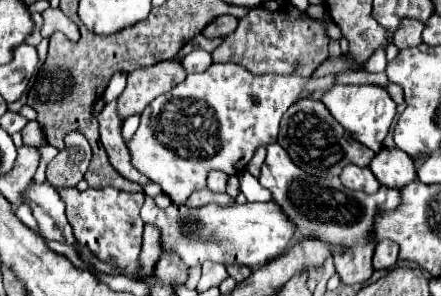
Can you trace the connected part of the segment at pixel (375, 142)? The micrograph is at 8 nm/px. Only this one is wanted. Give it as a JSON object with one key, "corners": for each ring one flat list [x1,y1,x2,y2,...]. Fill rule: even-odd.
{"corners":[[338,84,322,96,322,102,354,140,362,142,364,146,368,146,374,152,378,152,382,148,382,140,388,134,390,124,396,116,396,104,382,86,374,86,374,84,364,84,364,86]]}

